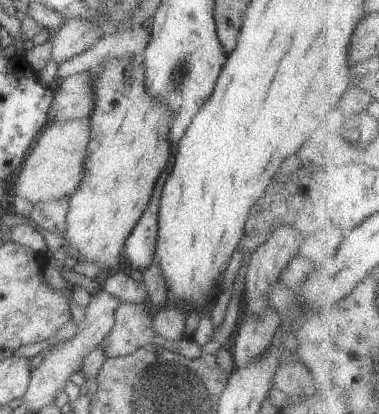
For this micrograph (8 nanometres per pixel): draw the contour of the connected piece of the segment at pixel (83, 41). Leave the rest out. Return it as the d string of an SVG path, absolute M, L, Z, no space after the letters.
M69 19L57 29L51 39L51 60L59 65L91 47L102 36L97 23L91 23L87 19Z

